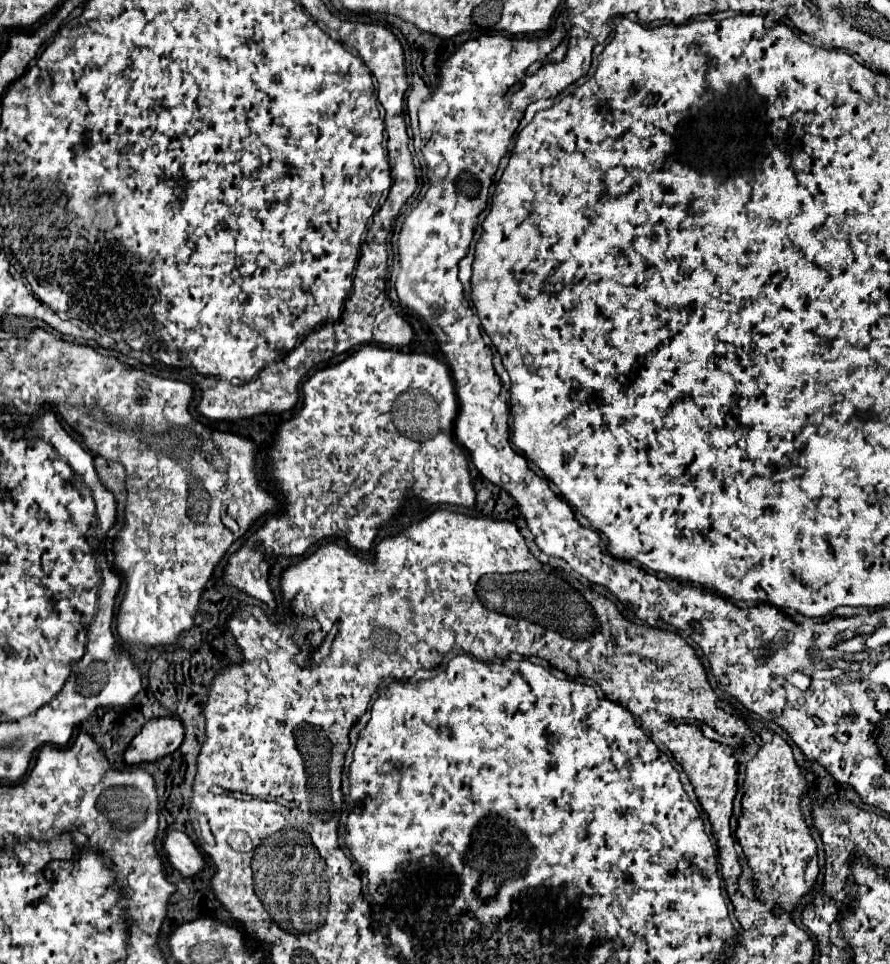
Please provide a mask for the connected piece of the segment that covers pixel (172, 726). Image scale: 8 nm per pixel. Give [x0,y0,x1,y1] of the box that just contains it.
[125,716,185,764]

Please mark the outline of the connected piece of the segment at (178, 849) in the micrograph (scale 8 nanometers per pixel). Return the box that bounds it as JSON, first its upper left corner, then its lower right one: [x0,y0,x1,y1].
[163,830,205,878]

